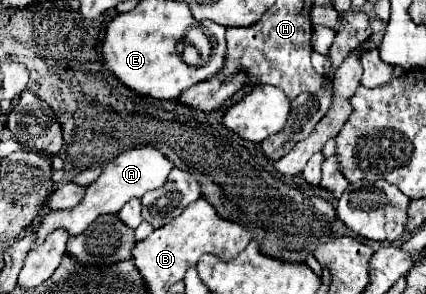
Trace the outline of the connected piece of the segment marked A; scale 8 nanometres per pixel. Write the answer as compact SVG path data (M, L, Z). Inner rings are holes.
M143 146L143 148L131 148L123 154L119 154L117 158L113 158L105 170L101 172L101 176L89 184L87 194L83 198L83 202L79 206L75 206L73 210L57 210L45 216L43 224L37 230L37 242L35 246L39 246L49 232L53 232L55 228L65 228L71 236L81 234L99 214L117 214L125 202L129 202L131 198L141 198L145 192L155 190L157 186L165 184L165 178L169 176L169 172L173 170L173 162L159 150L153 146Z

